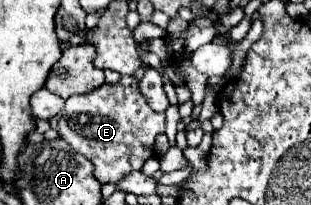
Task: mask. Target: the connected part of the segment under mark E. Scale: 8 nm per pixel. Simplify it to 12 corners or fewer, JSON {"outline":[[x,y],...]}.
{"outline":[[134,77],[70,97],[50,125],[100,183],[142,169],[164,133]]}

